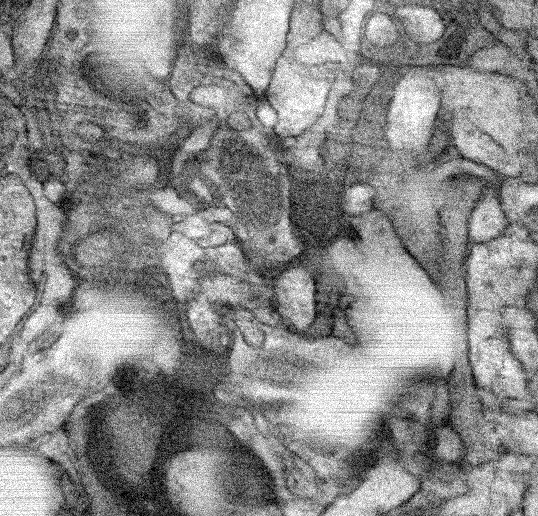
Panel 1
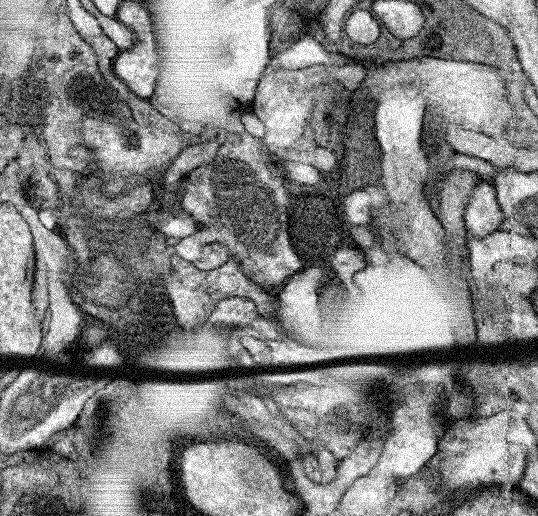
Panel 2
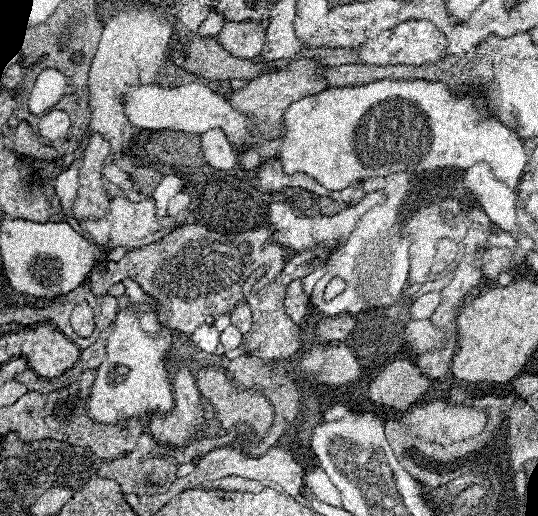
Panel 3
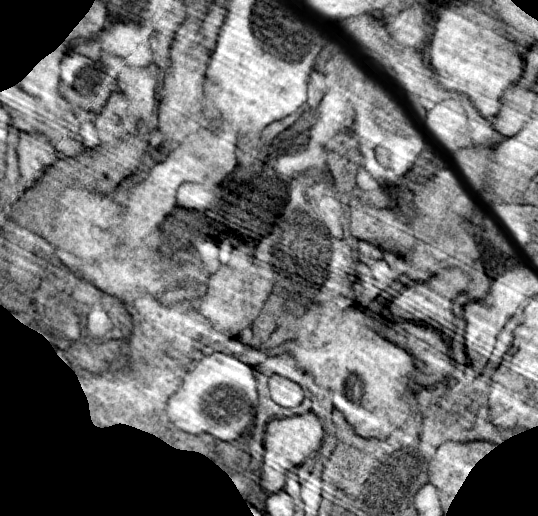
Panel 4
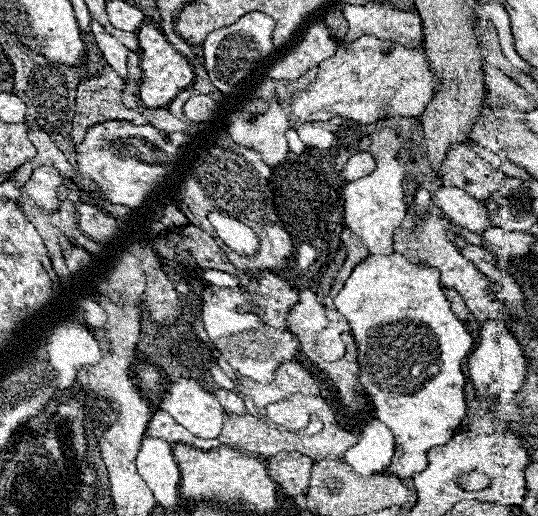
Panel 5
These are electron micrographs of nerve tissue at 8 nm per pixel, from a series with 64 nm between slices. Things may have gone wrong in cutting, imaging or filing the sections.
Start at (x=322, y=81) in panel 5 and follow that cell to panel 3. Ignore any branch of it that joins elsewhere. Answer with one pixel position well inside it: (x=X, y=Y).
(x=134, y=49)

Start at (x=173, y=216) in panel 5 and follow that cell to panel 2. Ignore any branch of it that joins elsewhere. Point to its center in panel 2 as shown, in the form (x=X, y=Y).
(x=214, y=256)

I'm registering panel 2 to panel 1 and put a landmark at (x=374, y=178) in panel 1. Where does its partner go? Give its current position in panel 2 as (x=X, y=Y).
(x=368, y=183)

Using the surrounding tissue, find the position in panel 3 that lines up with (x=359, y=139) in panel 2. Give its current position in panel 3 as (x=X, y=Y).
(x=157, y=148)

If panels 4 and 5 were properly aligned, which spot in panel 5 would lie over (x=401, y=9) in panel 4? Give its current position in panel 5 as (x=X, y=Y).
(x=311, y=480)

